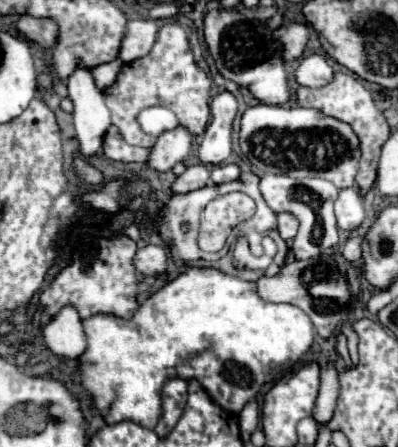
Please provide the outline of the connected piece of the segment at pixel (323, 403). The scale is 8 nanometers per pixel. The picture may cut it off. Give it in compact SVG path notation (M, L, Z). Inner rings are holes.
M328 365L320 373L320 395L312 417L320 423L326 423L334 413L336 397L338 397L338 371Z

